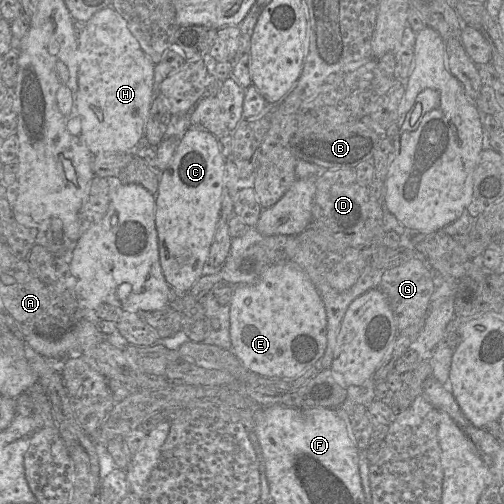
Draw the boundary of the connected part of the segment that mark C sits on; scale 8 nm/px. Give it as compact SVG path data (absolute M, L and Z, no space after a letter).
M189 127L179 139L172 160L159 172L155 194L159 259L163 275L175 294L186 294L202 274L221 217L225 169L226 158L220 151L218 138L203 128Z

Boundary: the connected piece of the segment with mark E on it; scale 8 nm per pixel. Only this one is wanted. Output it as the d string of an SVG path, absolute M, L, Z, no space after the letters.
M279 261L253 282L233 286L231 350L244 367L265 378L293 379L323 356L327 345L325 306L316 286L297 264Z

